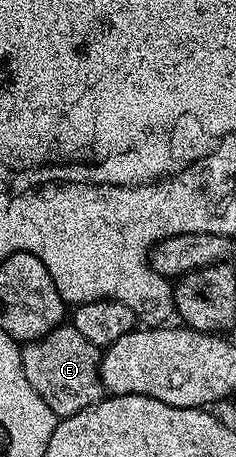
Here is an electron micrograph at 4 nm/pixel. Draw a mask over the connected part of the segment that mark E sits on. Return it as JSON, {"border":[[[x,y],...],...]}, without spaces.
{"border":[[[71,325],[59,326],[51,333],[44,335],[43,338],[37,339],[33,343],[24,344],[21,347],[21,355],[23,372],[27,375],[27,380],[58,417],[79,413],[103,398],[101,385],[102,352],[95,345],[91,345],[91,341],[87,341],[87,337],[81,336],[79,329],[75,329]]]}

